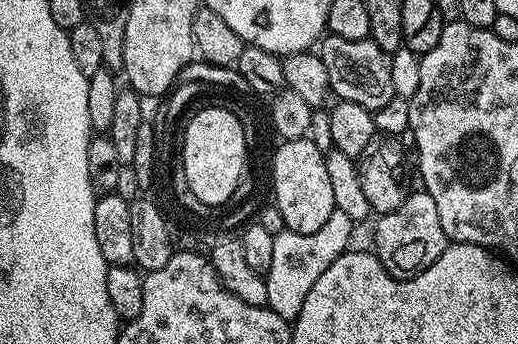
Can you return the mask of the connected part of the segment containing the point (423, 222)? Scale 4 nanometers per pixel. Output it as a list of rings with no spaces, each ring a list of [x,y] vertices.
[[[423,189],[409,190],[405,194],[402,205],[398,205],[393,211],[383,212],[377,219],[380,220],[377,221],[376,232],[372,235],[373,241],[376,242],[374,254],[380,260],[381,266],[393,277],[411,277],[416,272],[424,270],[444,252],[450,242],[444,236],[442,221],[438,218],[438,205],[434,205],[434,197],[430,197],[430,193]]]

